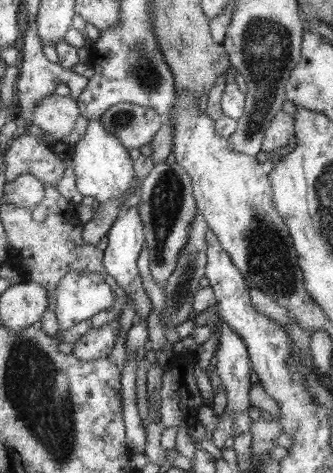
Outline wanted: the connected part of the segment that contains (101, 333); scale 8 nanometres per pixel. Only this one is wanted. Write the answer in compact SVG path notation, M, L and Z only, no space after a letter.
M103 322L102 327L93 329L74 341L71 355L80 361L94 361L102 357L109 357L114 343L120 335L120 322Z

